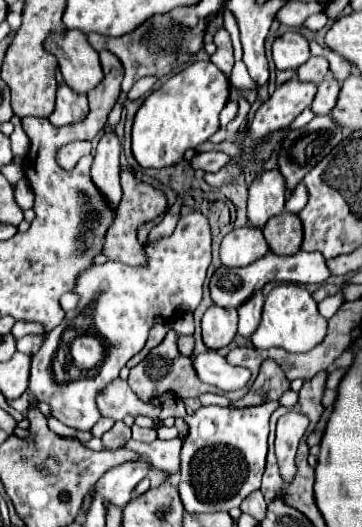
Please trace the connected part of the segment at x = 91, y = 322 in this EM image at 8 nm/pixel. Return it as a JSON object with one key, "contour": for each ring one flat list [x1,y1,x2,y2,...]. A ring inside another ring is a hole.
{"contour":[[188,213,188,215,180,217,180,221,178,221,178,225,176,225,176,229,174,229,174,233,172,233,170,237,162,237,162,239,156,239,156,241,146,239,146,243,144,243,144,251,146,251,146,257,148,257,146,265,130,267,130,265,124,265,124,263,106,261,104,265,92,265,92,267,88,267,84,273,80,273,80,275,76,277,76,285,74,285,74,289,72,289,72,293,78,295,78,305,76,305,72,311,66,313,64,321,62,321,56,329,52,329,52,331,46,335,46,341,42,343,40,351,38,351,36,355,32,355,30,383,28,383,28,391,30,391,32,399,34,399,34,401,40,401,40,403,46,403,46,401,48,401,52,417,56,417,58,421,62,421,64,425,74,427,77,431,91,431,92,427,101,418,98,407,94,407,94,395,98,395,98,391,102,391,102,387,106,387,106,383,110,383,110,379,116,379,116,375,118,375,118,369,108,369,106,365,126,365,136,353,142,351,142,347,144,347,144,343,146,343,146,339,148,339,148,331,152,329,152,325,156,325,156,323,168,323,174,315,178,315,178,313,188,313,188,311,192,313,192,311,198,307,198,303,202,301,202,283,204,283,204,279,206,279,206,271,208,271,210,257,212,257,212,251,210,251,210,249,212,249,212,233,210,233,208,219,206,219,202,213],[78,365,92,365,92,367,88,367,88,369,80,375,80,373,78,373]]}

